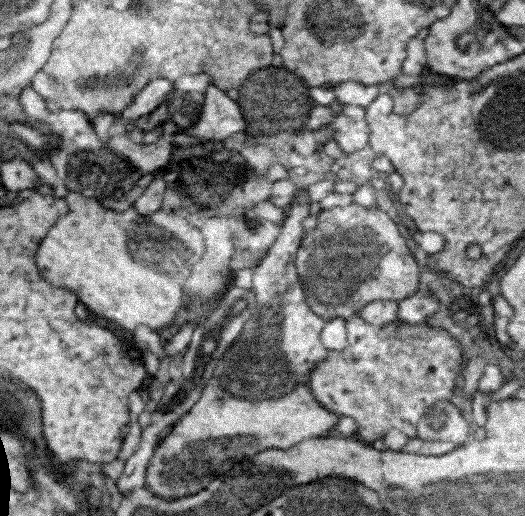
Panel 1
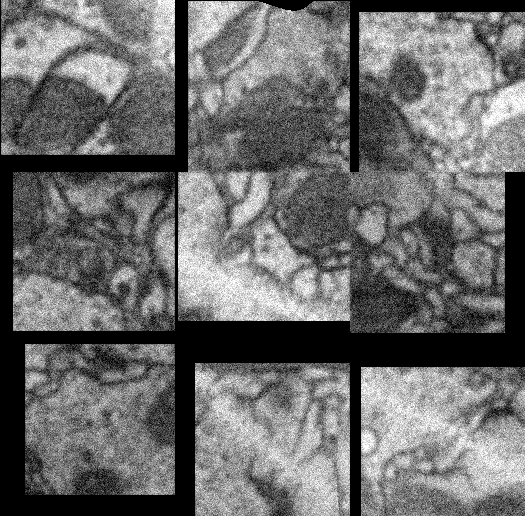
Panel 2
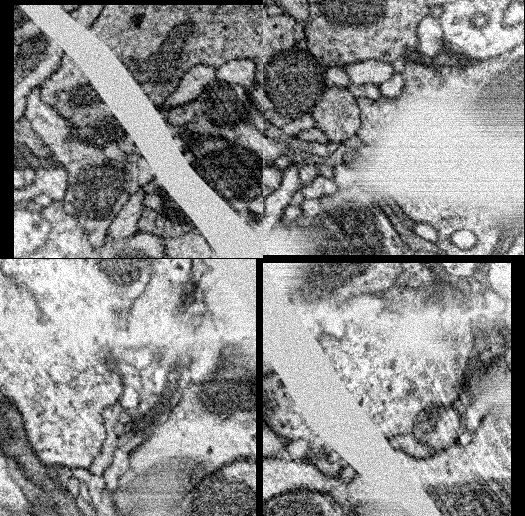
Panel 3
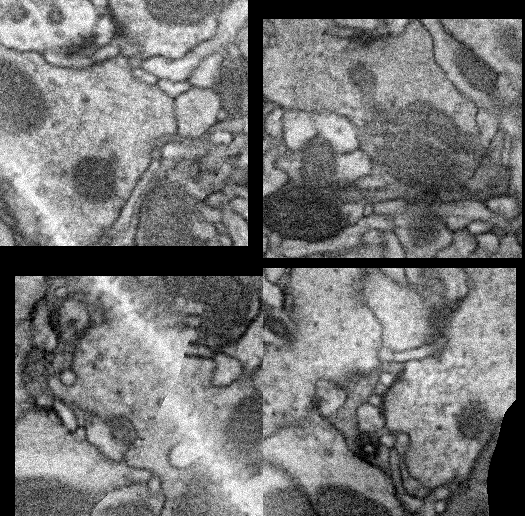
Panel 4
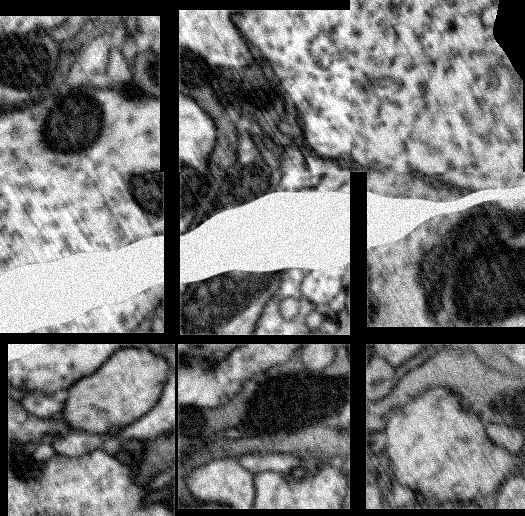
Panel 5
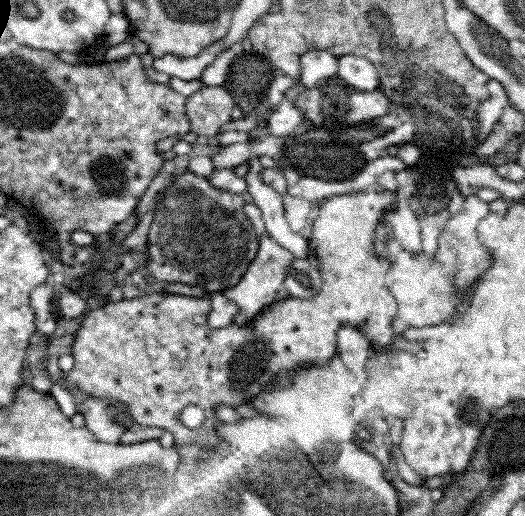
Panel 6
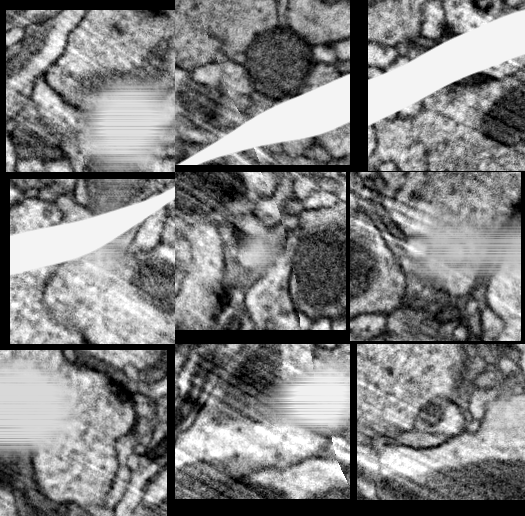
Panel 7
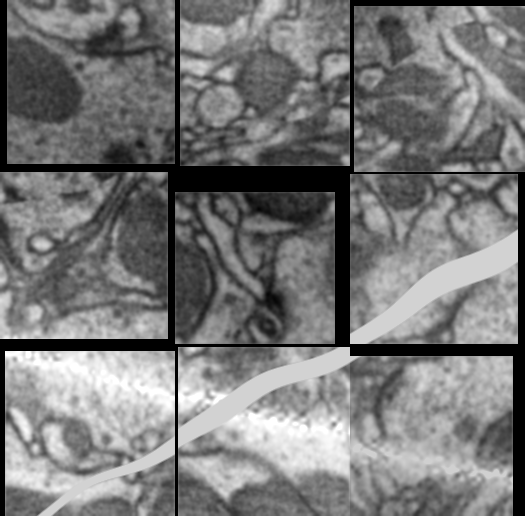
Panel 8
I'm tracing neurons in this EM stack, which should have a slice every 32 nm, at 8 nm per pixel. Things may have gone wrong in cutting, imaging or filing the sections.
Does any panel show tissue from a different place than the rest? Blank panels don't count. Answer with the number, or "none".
5

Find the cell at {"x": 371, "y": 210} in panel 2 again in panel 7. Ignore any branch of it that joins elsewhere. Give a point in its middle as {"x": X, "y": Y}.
{"x": 211, "y": 74}

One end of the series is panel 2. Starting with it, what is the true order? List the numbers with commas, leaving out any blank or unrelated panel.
2, 4, 6, 8, 3, 7, 1

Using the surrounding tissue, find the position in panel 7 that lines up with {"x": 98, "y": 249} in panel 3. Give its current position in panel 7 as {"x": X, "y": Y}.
{"x": 121, "y": 267}

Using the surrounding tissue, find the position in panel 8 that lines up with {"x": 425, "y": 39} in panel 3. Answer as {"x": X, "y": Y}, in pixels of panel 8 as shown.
{"x": 133, "y": 28}

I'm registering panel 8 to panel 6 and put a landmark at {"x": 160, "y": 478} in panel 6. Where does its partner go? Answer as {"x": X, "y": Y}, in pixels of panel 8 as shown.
{"x": 122, "y": 511}

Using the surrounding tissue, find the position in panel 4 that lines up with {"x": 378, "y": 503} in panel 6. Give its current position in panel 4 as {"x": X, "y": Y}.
{"x": 381, "y": 515}

